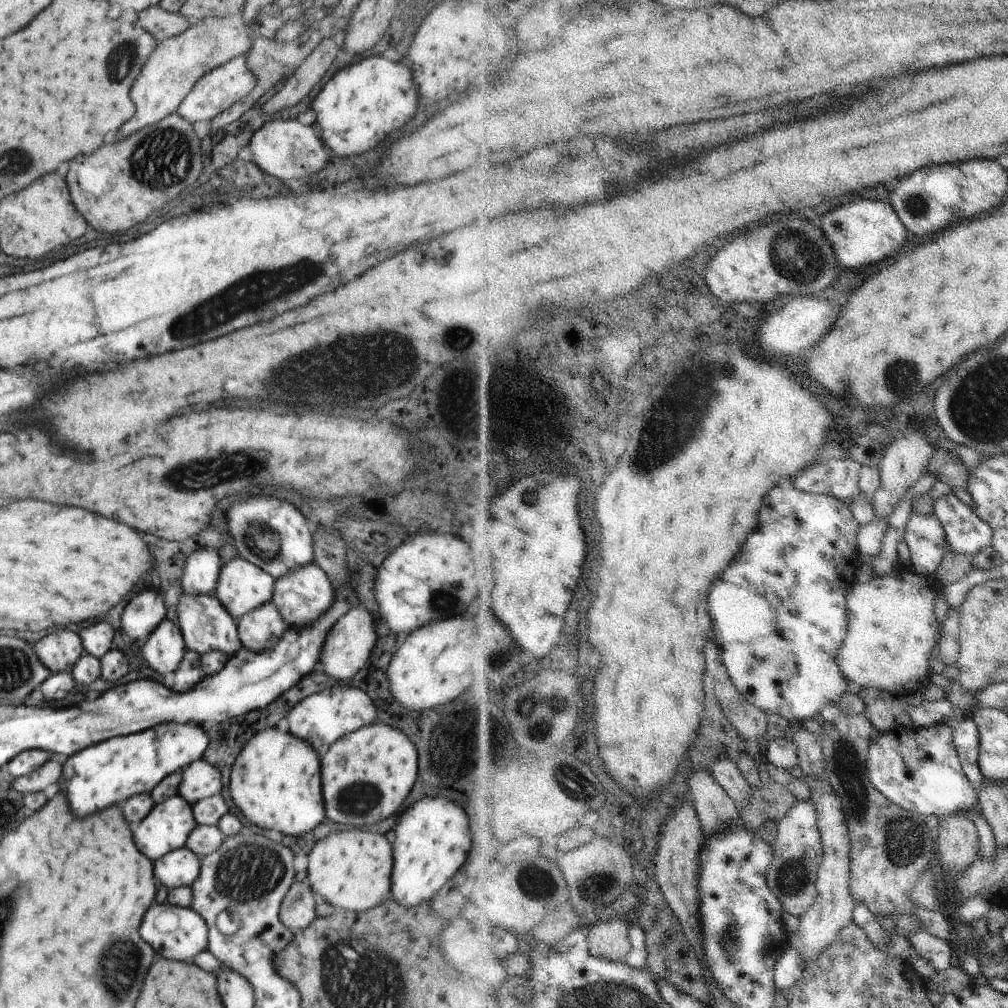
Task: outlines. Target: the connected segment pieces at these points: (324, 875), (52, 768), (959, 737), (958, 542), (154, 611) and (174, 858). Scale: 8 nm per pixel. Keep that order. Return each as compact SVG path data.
M342 830L320 840L308 854L308 884L319 901L337 910L362 913L390 898L392 844L372 830Z
M54 756L54 758L48 759L39 769L34 770L32 774L22 776L22 778L15 778L12 786L16 791L21 792L22 796L26 792L44 790L46 786L56 784L60 780L63 764L63 758Z
M971 718L963 719L962 724L954 730L954 746L962 770L968 776L968 782L974 786L982 786L984 776L978 768L978 756L980 753L980 732L978 726Z
M954 493L936 499L933 514L941 520L948 536L949 548L954 554L974 556L992 544L994 528L986 524L974 510Z
M144 590L136 594L124 614L121 625L131 641L148 638L149 634L166 618L167 610L160 591Z
M188 848L174 850L153 862L154 880L158 880L158 887L165 886L167 890L178 886L191 887L198 878L200 864L196 854Z

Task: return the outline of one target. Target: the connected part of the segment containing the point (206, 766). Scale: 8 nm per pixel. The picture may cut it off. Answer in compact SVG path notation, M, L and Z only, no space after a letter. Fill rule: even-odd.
M206 759L195 760L182 770L178 795L191 805L221 792L223 787L222 775L217 767Z

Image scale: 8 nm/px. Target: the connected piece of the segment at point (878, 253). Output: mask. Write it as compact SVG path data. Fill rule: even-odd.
M856 200L848 206L840 206L828 212L822 222L822 228L830 234L830 242L834 242L834 248L838 250L840 266L844 268L874 266L876 262L880 264L900 252L910 236L909 228L894 206L880 200Z

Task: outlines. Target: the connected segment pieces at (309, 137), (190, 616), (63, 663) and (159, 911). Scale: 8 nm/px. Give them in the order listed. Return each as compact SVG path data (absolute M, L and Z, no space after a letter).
M289 114L282 120L266 122L256 130L250 140L250 149L250 164L256 164L260 170L282 180L312 176L328 164L328 148L324 148L316 125L304 126Z
M184 593L178 602L177 623L181 628L187 650L196 651L203 655L211 650L217 650L232 656L240 647L241 640L237 631L237 621L228 612L228 609L214 594L188 594Z
M66 628L44 636L34 644L33 649L43 666L51 670L51 674L70 671L85 653L80 636Z
M155 901L150 906L142 920L140 934L146 940L146 944L150 944L158 954L180 962L193 963L194 958L202 954L202 950L209 948L209 929L206 922L190 907L180 908L166 901L163 904Z

